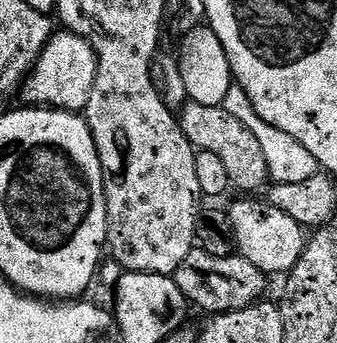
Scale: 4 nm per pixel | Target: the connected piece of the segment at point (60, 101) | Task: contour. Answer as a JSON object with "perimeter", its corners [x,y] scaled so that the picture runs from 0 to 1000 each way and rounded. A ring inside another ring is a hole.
{"perimeter":[[[199,87],[169,90],[142,117],[107,190],[83,213],[65,248],[68,300],[125,315],[175,315],[181,327],[246,329],[267,297],[267,262],[279,262],[285,160],[237,105]]]}

